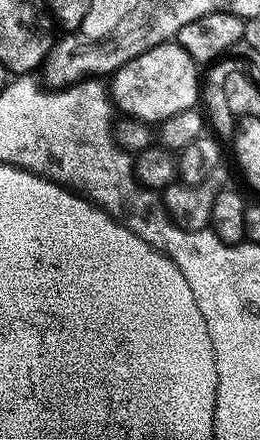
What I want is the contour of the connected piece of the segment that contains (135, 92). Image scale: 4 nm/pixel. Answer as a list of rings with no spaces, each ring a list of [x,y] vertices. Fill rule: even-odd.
[[[176,42],[152,46],[152,50],[146,50],[139,57],[132,58],[124,67],[112,76],[112,100],[119,113],[135,120],[144,120],[154,126],[163,120],[172,118],[172,114],[180,114],[180,110],[188,110],[195,107],[200,100],[200,65]]]

